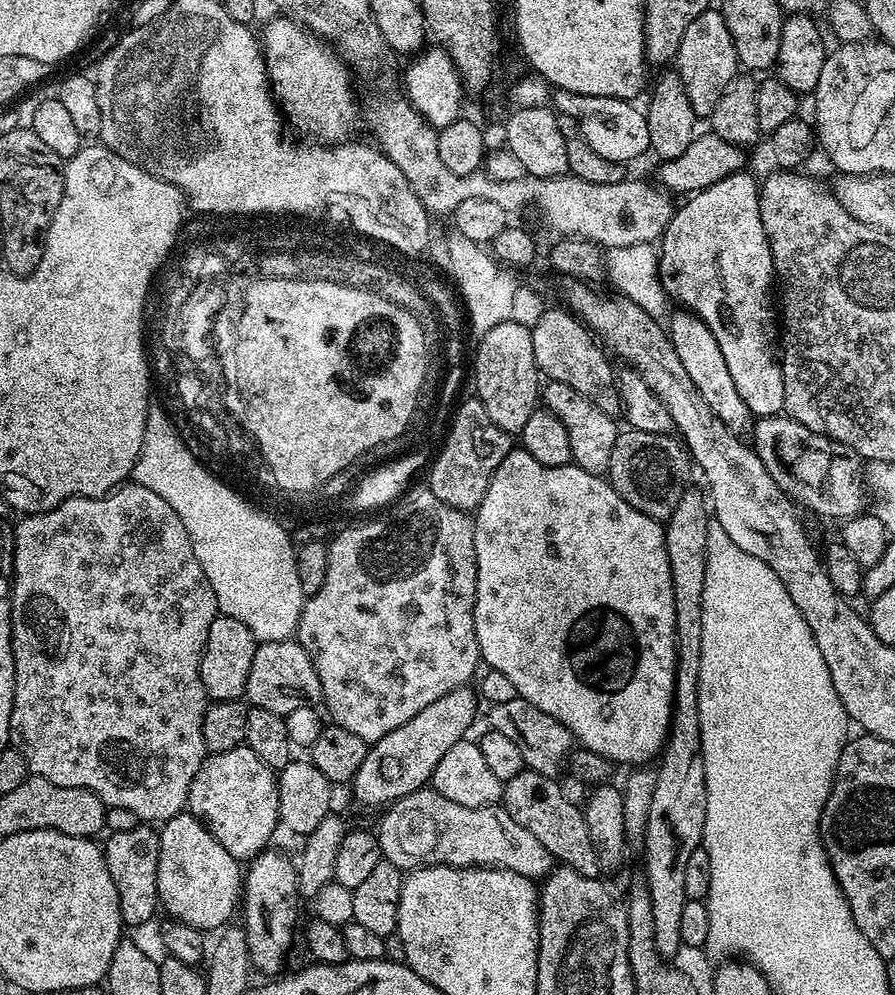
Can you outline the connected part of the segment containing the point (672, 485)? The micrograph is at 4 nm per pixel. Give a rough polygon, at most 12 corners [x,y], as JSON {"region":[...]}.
{"region":[[624,430],[606,479],[666,522],[693,468],[675,435]]}

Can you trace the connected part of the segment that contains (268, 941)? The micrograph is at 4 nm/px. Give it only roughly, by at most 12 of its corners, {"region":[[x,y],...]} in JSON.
{"region":[[253,856],[242,880],[249,962],[275,977],[296,936],[297,865]]}

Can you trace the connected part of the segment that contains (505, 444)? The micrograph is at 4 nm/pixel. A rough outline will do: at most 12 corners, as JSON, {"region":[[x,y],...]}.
{"region":[[469,398],[451,413],[426,486],[472,514],[509,433]]}

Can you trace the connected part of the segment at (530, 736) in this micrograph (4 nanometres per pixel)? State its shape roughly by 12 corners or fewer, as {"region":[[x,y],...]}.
{"region":[[519,698],[487,711],[487,727],[518,746],[527,771],[559,777],[574,737]]}

